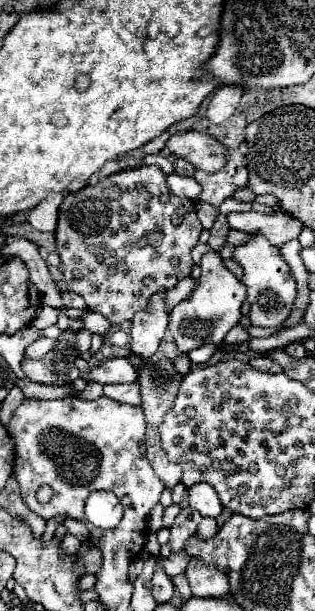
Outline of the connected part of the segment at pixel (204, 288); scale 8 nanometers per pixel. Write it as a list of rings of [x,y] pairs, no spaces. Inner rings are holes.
[[[208,250],[200,263],[202,276],[198,278],[198,286],[192,292],[190,298],[182,300],[178,306],[174,306],[170,314],[170,332],[174,336],[176,346],[180,352],[190,352],[206,342],[222,344],[224,336],[232,326],[240,320],[240,306],[246,298],[246,286],[222,264],[222,258],[216,250]]]

